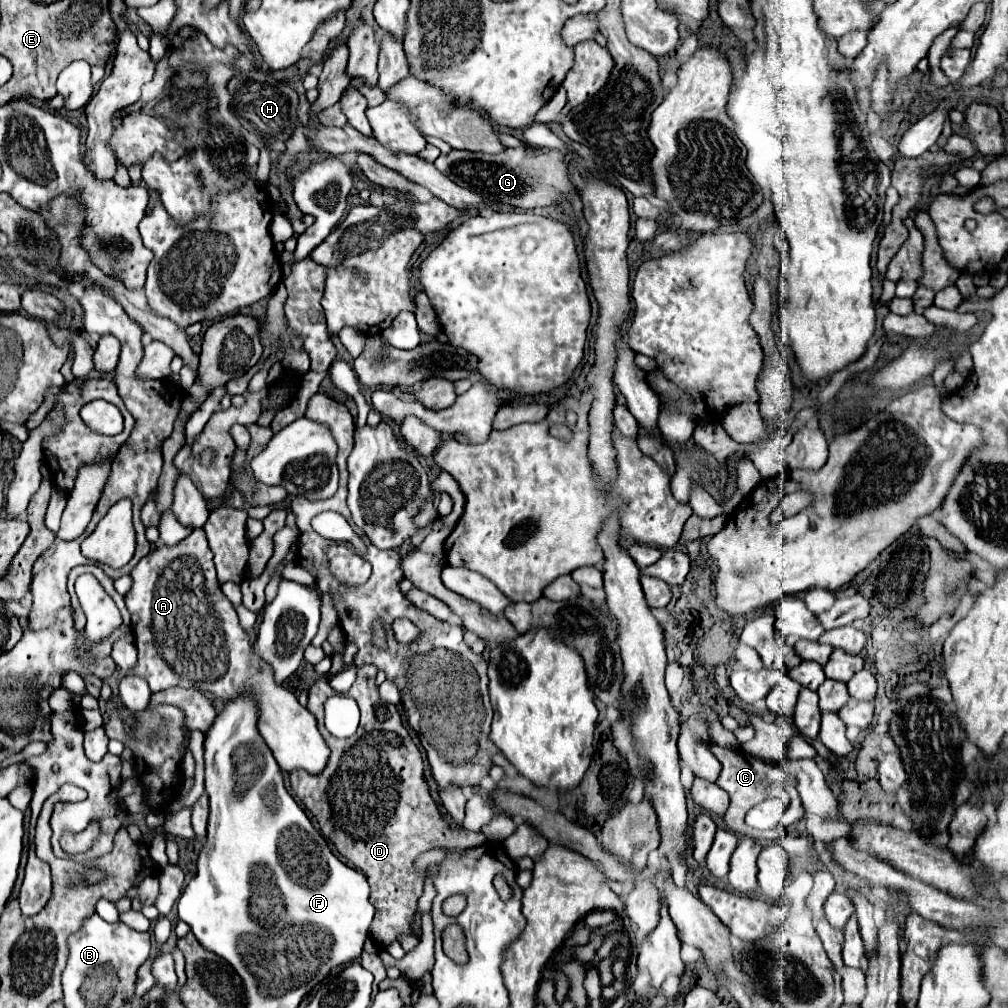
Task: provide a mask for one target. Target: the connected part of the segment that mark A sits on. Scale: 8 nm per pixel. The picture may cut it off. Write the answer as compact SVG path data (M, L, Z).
M195 529L187 539L183 539L173 547L167 545L157 547L137 563L137 567L131 573L131 579L133 579L133 587L125 595L125 601L131 613L131 627L133 627L139 659L129 673L143 677L153 693L169 687L195 685L197 689L205 689L215 697L229 701L229 697L235 697L241 691L251 691L261 711L259 733L263 735L265 743L273 751L277 765L287 773L291 773L293 769L305 769L311 775L319 775L325 769L331 751L317 729L317 721L303 705L299 705L297 697L291 691L275 683L273 671L267 665L263 665L259 657L251 653L249 635L241 629L231 601L219 589L215 577L213 553L207 545L205 533L201 529Z

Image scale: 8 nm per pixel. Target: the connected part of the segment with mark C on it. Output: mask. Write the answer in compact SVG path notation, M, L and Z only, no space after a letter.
M711 743L709 749L711 749L711 753L719 759L719 763L723 765L723 771L721 771L721 783L719 783L719 785L721 785L721 789L725 789L725 791L729 793L729 797L731 797L729 809L727 809L727 813L725 813L725 817L723 817L725 823L727 823L727 827L729 827L729 831L733 831L733 833L737 833L737 835L743 835L743 837L749 835L749 837L753 837L753 839L757 841L763 841L763 839L775 839L775 833L759 831L759 829L747 827L747 825L745 825L745 815L747 815L747 811L749 811L753 805L757 805L757 803L763 801L763 799L781 799L781 801L787 801L787 805L793 803L795 799L799 799L799 803L801 803L801 798L796 790L796 781L794 777L786 774L777 764L765 763L763 759L745 753L741 747L737 747L737 749L727 749L727 747L719 747L717 743Z

